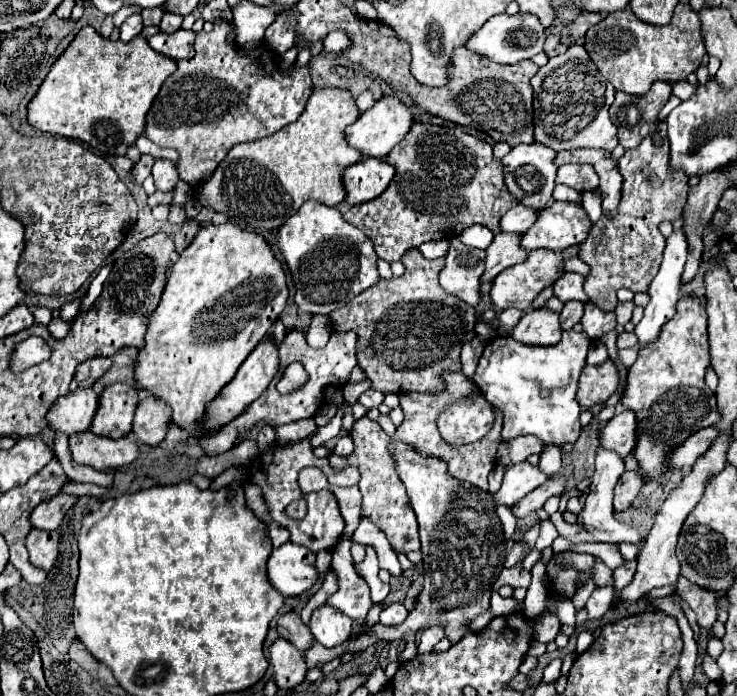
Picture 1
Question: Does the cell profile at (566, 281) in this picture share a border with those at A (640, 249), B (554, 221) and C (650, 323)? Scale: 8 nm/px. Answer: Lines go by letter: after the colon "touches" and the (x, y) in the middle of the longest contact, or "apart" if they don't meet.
A: touches (584, 289)
B: apart
C: apart

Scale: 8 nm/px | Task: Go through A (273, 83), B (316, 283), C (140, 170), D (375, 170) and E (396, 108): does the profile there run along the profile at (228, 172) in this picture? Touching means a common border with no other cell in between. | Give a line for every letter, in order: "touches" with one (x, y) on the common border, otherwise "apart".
A: touches (257, 138)
B: touches (300, 207)
C: apart
D: touches (341, 177)
E: touches (345, 138)

